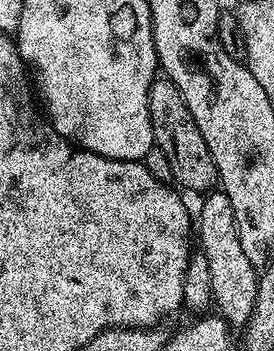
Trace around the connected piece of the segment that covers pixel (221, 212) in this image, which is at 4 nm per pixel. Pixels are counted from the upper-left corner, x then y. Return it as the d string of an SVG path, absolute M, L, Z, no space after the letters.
M212 191L201 201L204 202L200 205L200 217L198 213L194 221L194 233L198 241L200 237L198 249L206 255L206 264L210 267L212 300L219 316L229 325L244 327L254 311L258 295L258 266L250 263L250 258L242 252L238 223L234 223L234 207L230 207L228 196L223 191Z

